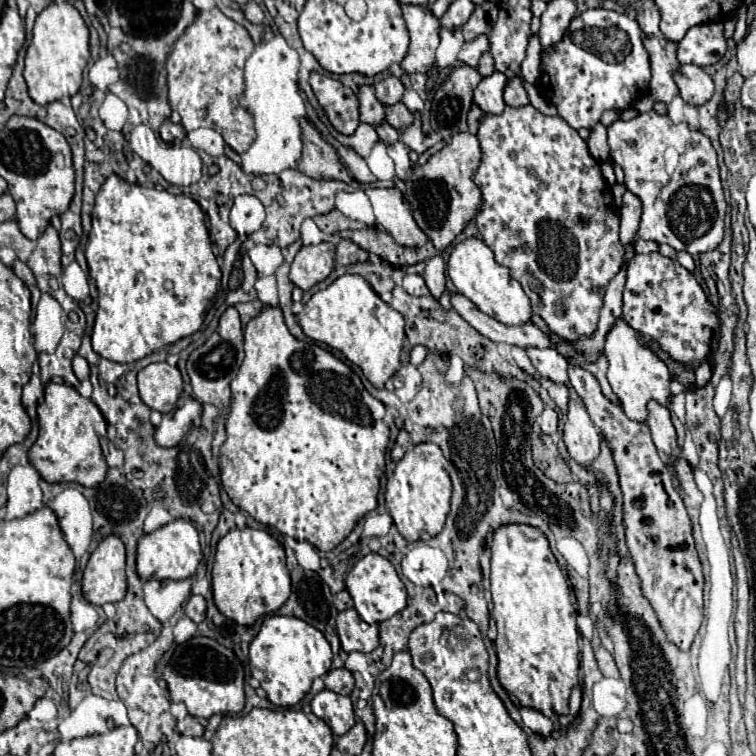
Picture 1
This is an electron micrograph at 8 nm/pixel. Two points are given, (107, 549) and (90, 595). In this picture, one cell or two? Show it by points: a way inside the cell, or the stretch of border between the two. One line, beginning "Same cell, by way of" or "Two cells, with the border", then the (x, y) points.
Same cell, by way of (106, 574)

